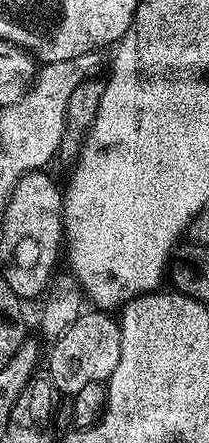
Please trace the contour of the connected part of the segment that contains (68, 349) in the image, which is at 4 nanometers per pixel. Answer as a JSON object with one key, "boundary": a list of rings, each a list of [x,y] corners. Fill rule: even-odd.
{"boundary":[[[84,312],[60,338],[54,339],[50,343],[51,355],[46,355],[47,370],[46,377],[51,379],[51,385],[56,391],[63,396],[74,396],[77,392],[81,392],[81,388],[85,388],[88,384],[97,384],[98,382],[106,383],[108,378],[113,376],[113,368],[117,368],[117,360],[121,356],[121,332],[119,331],[120,323],[115,322],[110,313],[107,312]]]}

